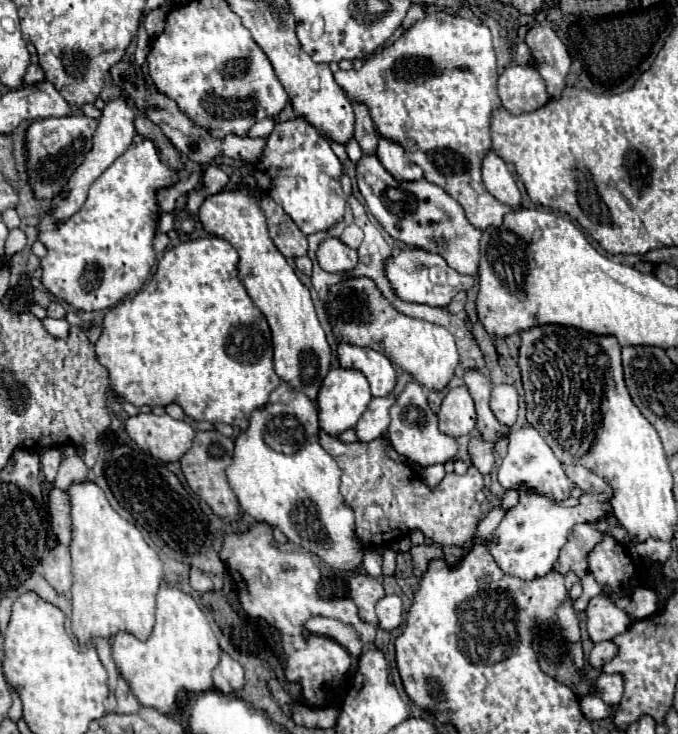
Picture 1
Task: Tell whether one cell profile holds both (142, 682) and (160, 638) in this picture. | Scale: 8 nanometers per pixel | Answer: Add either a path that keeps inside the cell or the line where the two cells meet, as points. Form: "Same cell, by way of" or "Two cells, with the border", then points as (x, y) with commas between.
Same cell, by way of (151, 661)

